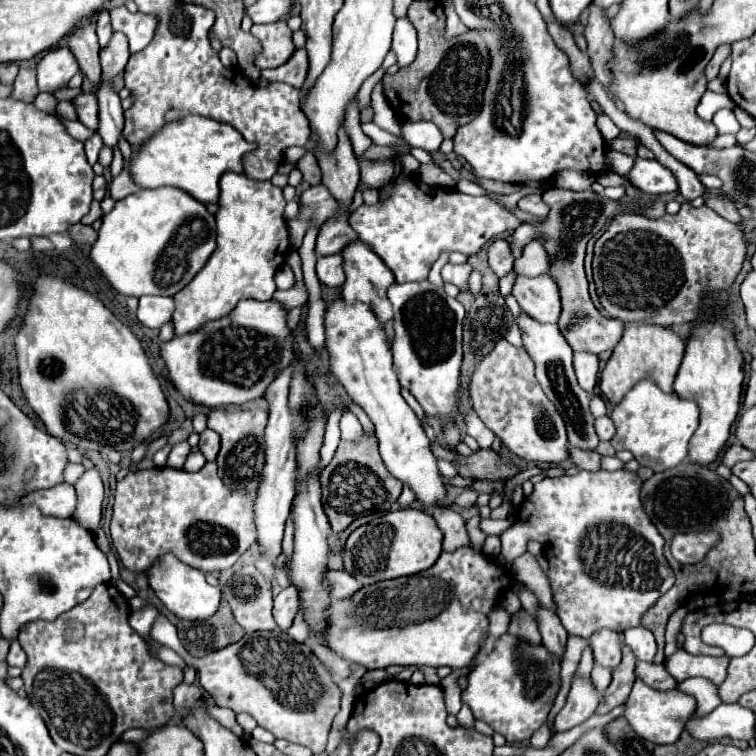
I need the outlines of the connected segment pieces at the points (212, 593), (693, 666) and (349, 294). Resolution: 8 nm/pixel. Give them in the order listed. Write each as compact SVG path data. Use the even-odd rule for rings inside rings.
M170 553L156 559L152 563L152 567L146 571L146 575L148 575L148 583L154 589L156 597L180 619L190 619L190 621L206 619L206 617L214 615L220 605L220 587L208 585L202 571L178 561Z
M678 649L676 653L672 653L670 657L664 659L664 667L676 681L701 676L719 687L727 676L729 660L728 656L698 655L696 657L684 649Z
M352 241L348 243L344 249L342 249L342 267L344 267L344 273L346 273L346 281L342 285L342 299L346 301L360 301L360 303L366 303L372 313L378 317L378 323L380 325L386 325L390 319L392 319L392 305L386 297L386 289L388 285L394 283L394 277L390 273L390 269L384 265L384 261L372 251L372 247L364 241Z

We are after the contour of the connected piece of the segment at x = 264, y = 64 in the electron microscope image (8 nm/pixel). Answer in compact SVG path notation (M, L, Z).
M268 23L252 25L252 35L262 43L262 53L254 57L258 69L272 69L290 59L294 53L292 31L286 23Z

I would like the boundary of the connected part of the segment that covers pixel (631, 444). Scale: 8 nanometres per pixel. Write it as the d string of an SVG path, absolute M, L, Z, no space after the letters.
M642 379L614 405L610 417L616 425L612 447L616 451L630 451L642 467L662 471L680 465L688 457L688 441L698 427L698 405L694 401L682 401L674 393L662 393L652 379Z

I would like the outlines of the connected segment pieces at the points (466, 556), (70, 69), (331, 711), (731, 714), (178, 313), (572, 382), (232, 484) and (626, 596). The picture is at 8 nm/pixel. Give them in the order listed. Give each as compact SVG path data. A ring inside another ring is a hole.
M460 547L456 549L454 553L442 553L438 557L438 561L426 569L426 571L420 571L416 575L410 575L410 577L400 577L400 579L390 579L390 581L378 581L374 585L368 585L368 587L362 587L358 589L352 597L348 599L340 599L340 601L334 601L328 609L328 623L330 623L330 629L326 629L324 633L324 643L326 647L330 647L338 657L346 659L346 661L352 661L356 665L362 665L366 669L386 669L390 665L402 665L402 667L408 667L408 665L430 665L430 667L442 667L442 665L448 665L452 669L458 669L458 667L464 667L468 665L476 651L478 651L478 645L480 645L480 639L484 637L484 633L488 631L488 613L490 609L496 605L496 597L500 595L500 589L508 587L510 585L510 575L500 569L500 565L488 557L484 557L482 553L474 553L470 547Z
M58 47L48 51L37 65L37 84L40 92L52 93L66 85L80 69L78 61L68 47Z
M164 615L154 623L152 639L174 649L200 673L200 685L212 695L216 705L228 707L234 713L248 713L274 737L304 745L312 749L312 753L326 749L332 719L340 711L342 691L308 645L296 643L288 633L274 629L246 633L240 641L226 645L226 649L218 649L206 657L192 657Z
M722 703L704 717L692 713L684 723L684 731L700 741L716 741L722 737L748 741L754 737L754 713L738 703Z
M226 173L220 179L220 209L216 213L218 247L198 275L174 295L174 335L200 329L208 321L226 317L240 299L272 299L274 275L286 263L290 237L284 219L286 199L270 181L254 181L246 175Z
M520 313L516 319L520 331L522 331L522 339L524 339L524 347L528 349L534 365L536 365L536 379L542 385L544 393L550 397L550 401L554 401L556 409L560 411L566 427L568 427L568 443L570 447L580 447L580 449L596 449L598 447L598 435L594 431L594 417L590 413L590 395L584 393L574 377L574 369L572 369L572 347L568 345L568 341L562 337L560 329L556 323L538 323L536 319L532 319L526 313Z
M214 409L208 415L208 429L200 433L200 451L204 453L206 461L216 461L218 457L218 475L230 489L246 489L250 495L256 495L256 489L262 481L262 467L264 467L264 427L268 421L268 413L260 409L238 409L238 411L226 411L226 409Z
M578 471L576 475L546 477L534 485L534 491L520 505L514 523L500 535L502 557L512 563L526 551L528 541L542 543L542 551L550 563L548 579L552 585L558 617L570 635L590 639L596 631L608 627L624 631L637 627L644 613L674 585L674 573L664 557L664 537L654 529L650 517L642 509L638 489L642 479L630 471Z

